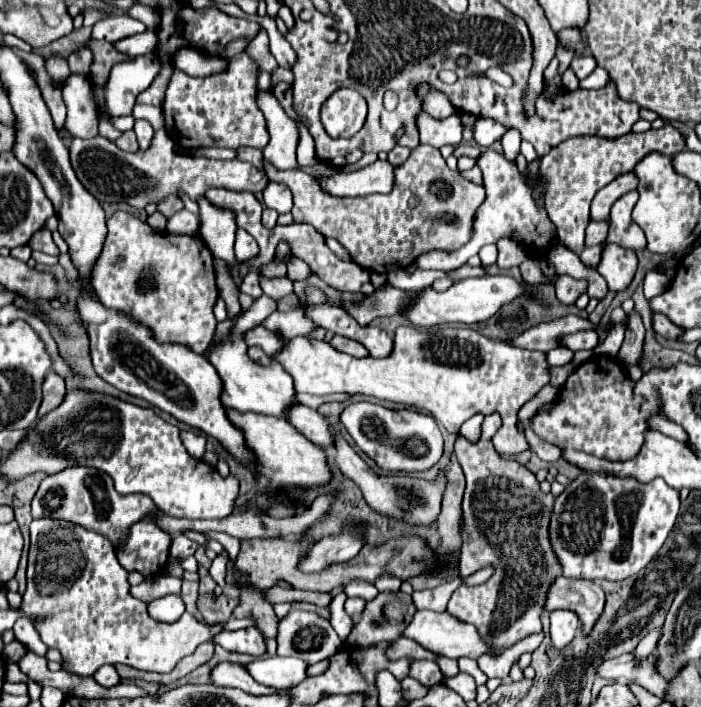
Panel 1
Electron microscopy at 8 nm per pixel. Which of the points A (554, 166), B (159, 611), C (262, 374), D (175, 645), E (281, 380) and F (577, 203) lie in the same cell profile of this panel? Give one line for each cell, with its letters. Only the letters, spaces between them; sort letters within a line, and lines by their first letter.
A F
B
C E
D

